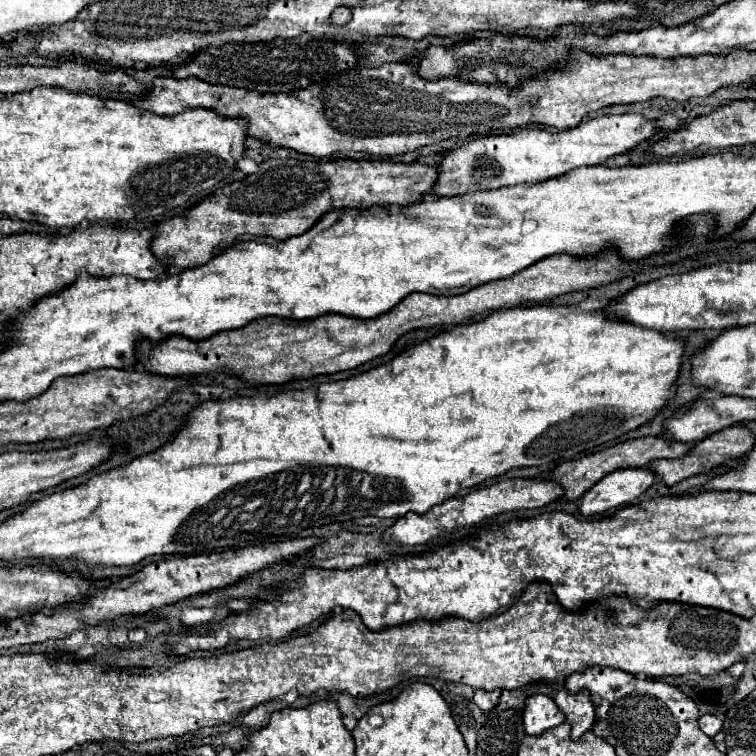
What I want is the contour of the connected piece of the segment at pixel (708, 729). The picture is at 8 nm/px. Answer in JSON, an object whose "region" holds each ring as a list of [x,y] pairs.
{"region":[[[702,715],[702,717],[698,719],[698,723],[700,723],[700,729],[702,729],[708,737],[714,737],[714,735],[722,729],[722,721],[720,721],[716,715]]]}

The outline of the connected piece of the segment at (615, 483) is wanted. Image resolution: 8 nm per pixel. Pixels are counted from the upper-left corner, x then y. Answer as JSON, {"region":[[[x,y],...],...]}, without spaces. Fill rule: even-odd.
{"region":[[[646,467],[616,469],[582,495],[578,511],[582,517],[598,517],[632,503],[652,485],[654,477],[656,475]]]}

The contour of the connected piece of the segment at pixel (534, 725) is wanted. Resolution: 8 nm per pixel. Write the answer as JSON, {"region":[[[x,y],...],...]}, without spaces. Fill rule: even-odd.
{"region":[[[530,695],[524,705],[524,729],[528,735],[542,735],[546,729],[564,723],[564,713],[548,695]]]}

